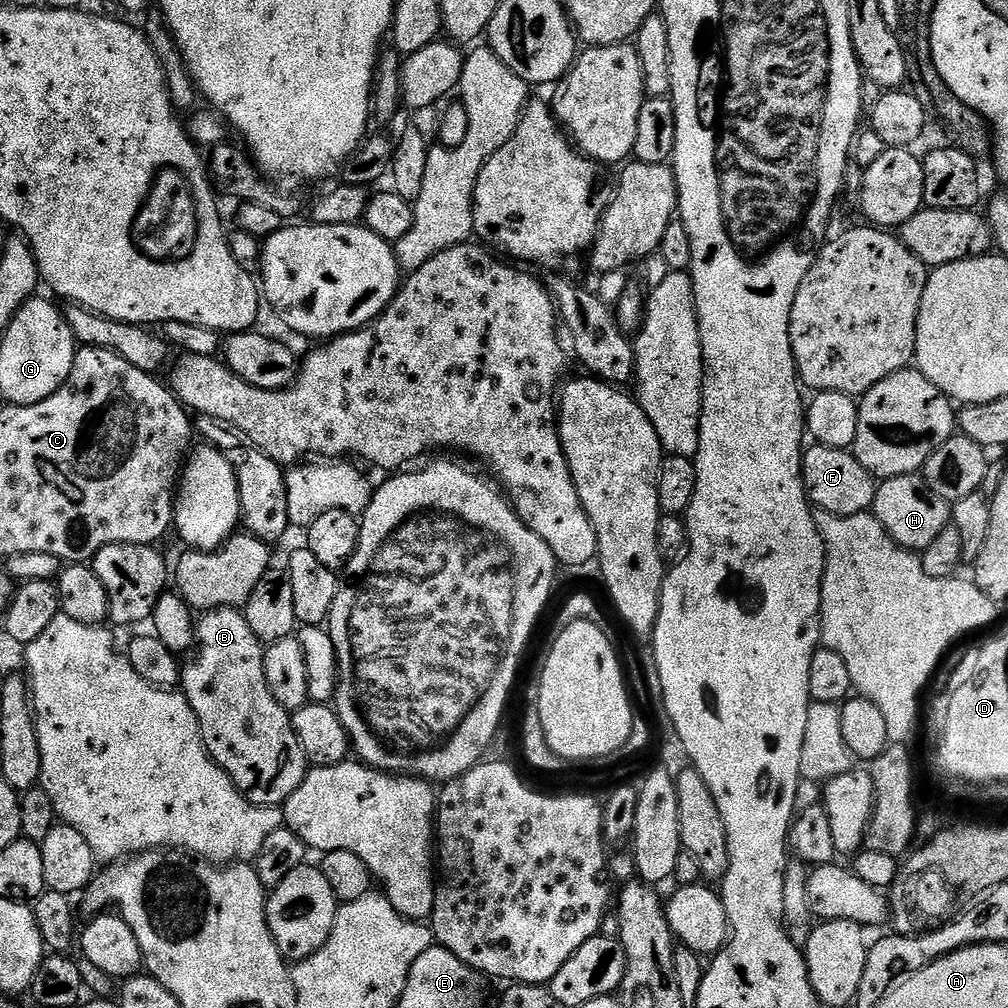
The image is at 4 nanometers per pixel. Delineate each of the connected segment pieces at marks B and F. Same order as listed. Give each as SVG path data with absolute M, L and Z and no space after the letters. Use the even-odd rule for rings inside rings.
M215 608L199 617L195 647L198 651L191 657L193 660L182 668L182 691L198 718L204 749L251 804L283 805L303 783L310 765L304 757L302 746L298 746L291 715L278 706L278 702L274 702L274 694L270 694L264 669L265 645L260 643L254 630L250 630L250 622L246 622L243 611Z
M815 443L812 449L804 450L804 489L817 509L840 517L867 513L876 497L877 487L877 481L849 449Z

